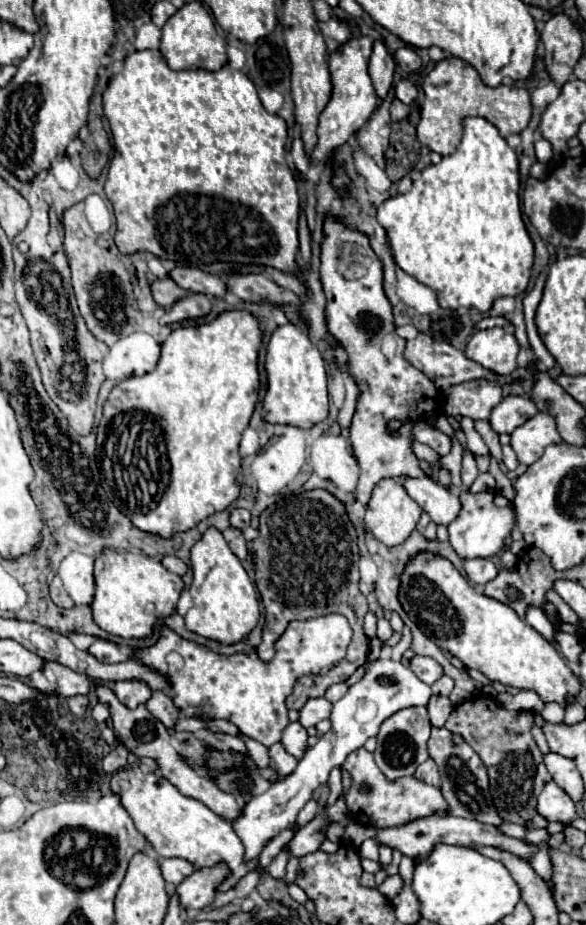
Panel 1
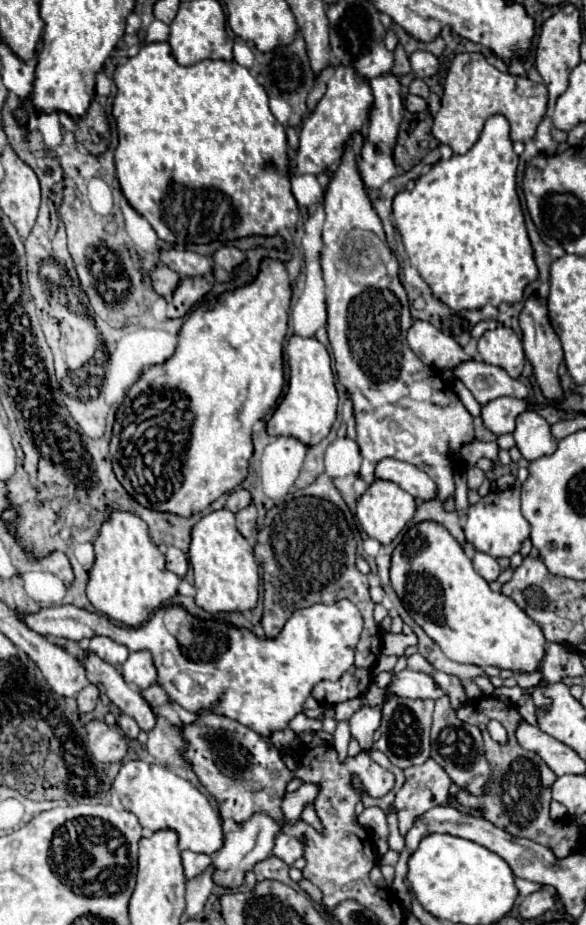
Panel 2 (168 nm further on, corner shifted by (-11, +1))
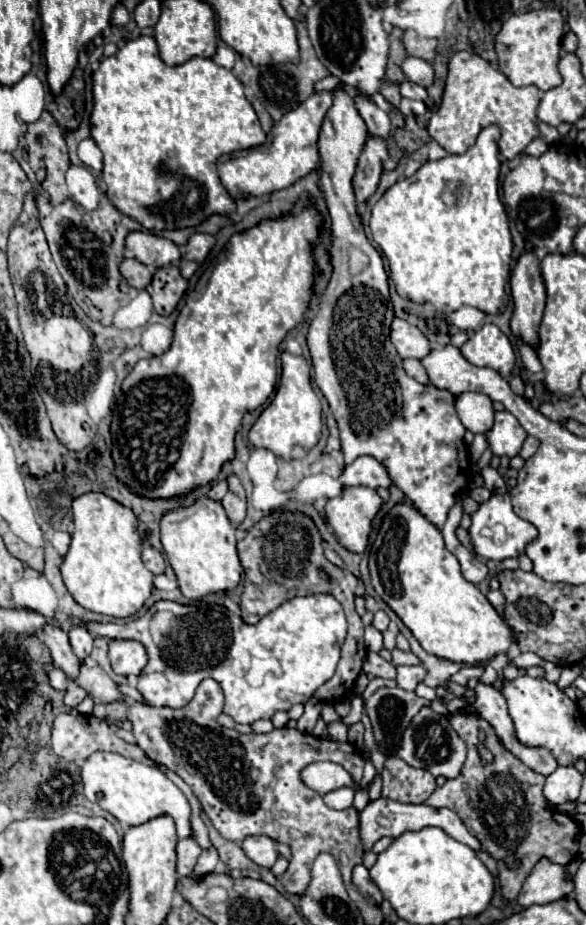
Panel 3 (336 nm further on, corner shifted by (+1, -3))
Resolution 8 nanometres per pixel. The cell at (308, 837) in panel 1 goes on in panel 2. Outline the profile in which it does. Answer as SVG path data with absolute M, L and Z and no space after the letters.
M280 834L276 838L276 848L272 852L274 852L274 856L282 858L286 864L292 864L294 860L304 856L304 842L300 838L292 838L288 834Z

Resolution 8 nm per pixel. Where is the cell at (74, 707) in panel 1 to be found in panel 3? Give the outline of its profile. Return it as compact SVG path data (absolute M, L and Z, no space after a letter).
M68 686L68 690L66 690L66 696L64 696L64 702L66 702L66 706L70 706L70 708L76 708L84 698L86 698L88 694L86 694L86 690L84 688L78 688L78 686Z

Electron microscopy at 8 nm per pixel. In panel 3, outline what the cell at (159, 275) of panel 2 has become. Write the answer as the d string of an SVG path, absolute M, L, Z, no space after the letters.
M124 258L118 264L118 268L120 274L126 278L126 282L136 290L144 290L148 286L148 280L152 280L152 272L134 258Z

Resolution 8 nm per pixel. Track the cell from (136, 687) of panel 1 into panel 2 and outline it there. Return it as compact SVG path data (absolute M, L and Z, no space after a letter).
M130 652L128 660L122 666L122 676L128 684L136 686L138 690L146 690L152 684L156 684L156 668L152 664L152 658L148 656L148 652Z

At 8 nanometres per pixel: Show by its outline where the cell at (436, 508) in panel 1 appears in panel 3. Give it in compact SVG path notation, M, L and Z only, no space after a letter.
M358 456L352 464L344 466L338 480L344 486L368 486L368 488L388 488L392 480L388 480L388 472L378 460L372 456Z

